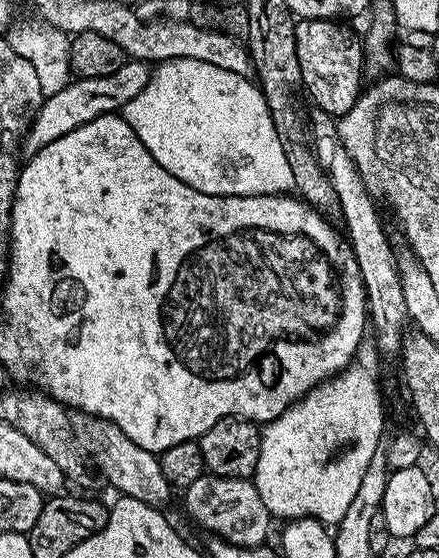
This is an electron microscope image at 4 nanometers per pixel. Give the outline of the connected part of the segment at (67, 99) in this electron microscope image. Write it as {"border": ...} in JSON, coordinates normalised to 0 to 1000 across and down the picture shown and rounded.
{"border":[[[292,106],[276,120],[267,120],[267,127],[257,127],[257,134],[230,134],[221,142],[164,142],[139,163],[105,168],[98,190],[71,217],[71,228],[48,254],[50,272],[68,278],[93,271],[93,263],[121,256],[121,249],[139,249],[139,242],[157,242],[157,235],[175,235],[175,228],[194,228],[194,220],[230,206],[271,203],[289,190],[294,177],[330,163],[346,129],[337,111]]]}

